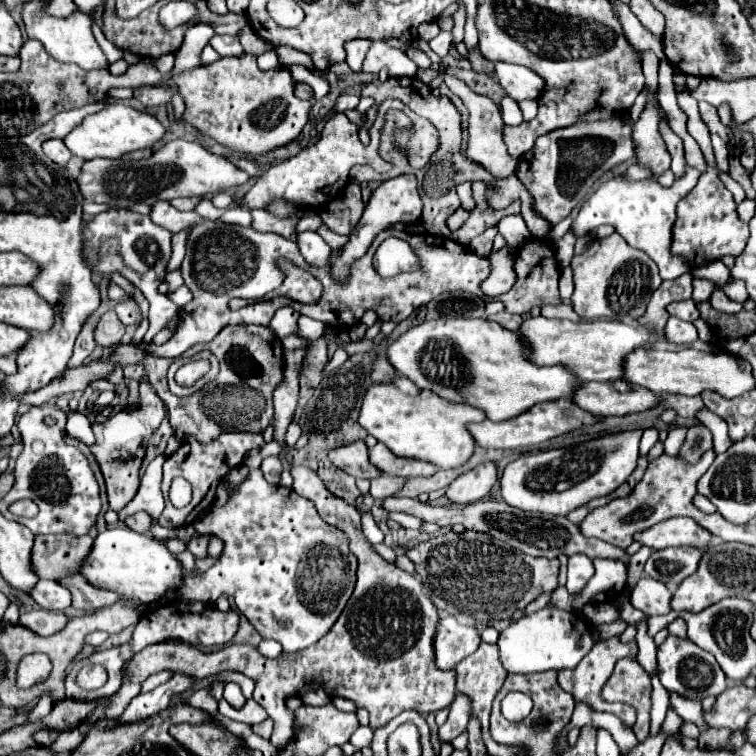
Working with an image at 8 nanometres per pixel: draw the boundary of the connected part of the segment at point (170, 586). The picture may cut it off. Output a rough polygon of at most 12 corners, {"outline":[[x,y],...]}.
{"outline":[[127,526],[99,532],[89,584],[159,600],[183,584],[175,556]]}

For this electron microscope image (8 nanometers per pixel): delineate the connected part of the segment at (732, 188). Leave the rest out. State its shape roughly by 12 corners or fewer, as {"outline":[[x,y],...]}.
{"outline":[[719,171],[719,178],[732,193],[736,204],[746,198],[741,185]]}

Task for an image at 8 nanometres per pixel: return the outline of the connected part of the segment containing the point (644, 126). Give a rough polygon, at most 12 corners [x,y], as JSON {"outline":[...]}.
{"outline":[[649,98],[633,124],[637,162],[657,178],[671,164],[659,134],[661,114]]}

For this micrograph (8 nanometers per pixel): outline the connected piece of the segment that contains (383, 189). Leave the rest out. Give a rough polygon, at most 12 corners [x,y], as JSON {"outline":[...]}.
{"outline":[[401,174],[373,190],[341,250],[341,268],[361,258],[393,222],[417,222],[415,176]]}

